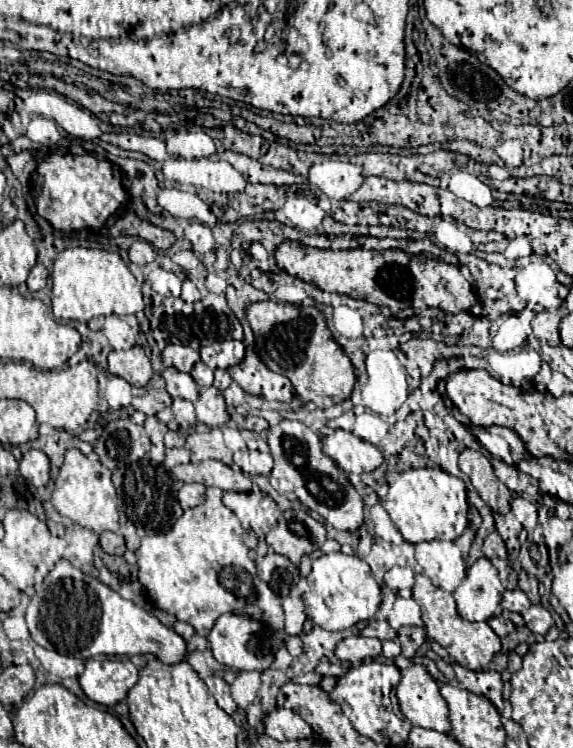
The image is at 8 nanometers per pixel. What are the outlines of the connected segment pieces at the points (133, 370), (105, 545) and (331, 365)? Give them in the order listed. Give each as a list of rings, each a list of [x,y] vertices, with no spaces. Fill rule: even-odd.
[[[132,346],[130,350],[112,350],[108,354],[108,372],[124,378],[132,386],[146,386],[152,376],[152,366],[144,350]]]
[[[102,532],[100,534],[100,546],[104,552],[108,554],[114,554],[114,556],[122,556],[124,550],[126,550],[126,544],[124,544],[124,538],[116,532]]]
[[[272,300],[254,302],[246,310],[246,322],[254,332],[256,352],[260,360],[272,372],[286,376],[302,402],[314,402],[318,408],[330,408],[332,404],[350,398],[350,392],[356,382],[352,362],[342,352],[338,342],[332,338],[326,320],[316,306],[296,306],[296,304],[290,306]],[[274,324],[276,324],[276,344],[274,344]]]

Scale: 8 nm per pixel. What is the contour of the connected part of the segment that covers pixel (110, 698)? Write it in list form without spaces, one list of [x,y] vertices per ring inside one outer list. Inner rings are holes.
[[[90,658],[84,662],[84,672],[78,680],[92,702],[116,706],[138,682],[138,668],[130,660]]]

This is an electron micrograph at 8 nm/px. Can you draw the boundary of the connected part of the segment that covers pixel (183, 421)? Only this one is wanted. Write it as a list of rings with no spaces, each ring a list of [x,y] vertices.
[[[174,398],[172,400],[172,412],[176,422],[180,424],[182,430],[190,430],[196,426],[196,416],[194,416],[194,406],[188,400],[182,398]]]

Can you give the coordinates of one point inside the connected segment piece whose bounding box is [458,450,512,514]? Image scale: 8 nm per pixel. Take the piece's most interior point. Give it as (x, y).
(492, 491)

